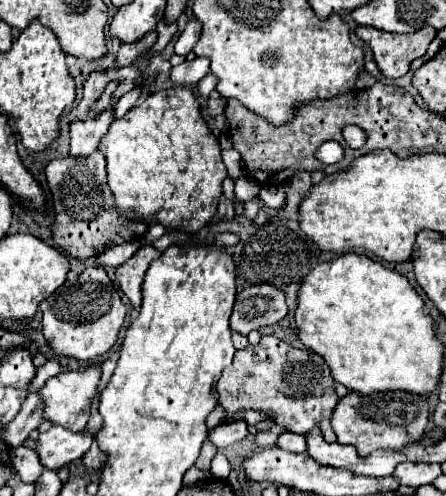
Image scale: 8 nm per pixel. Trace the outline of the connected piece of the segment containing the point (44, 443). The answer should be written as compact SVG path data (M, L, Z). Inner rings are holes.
M51 426L47 432L37 438L37 456L39 462L49 470L59 470L73 460L79 460L91 446L93 436L85 430L81 434L73 434L63 426Z

